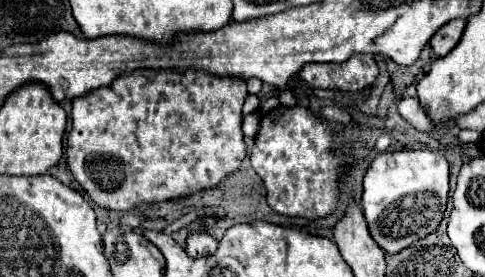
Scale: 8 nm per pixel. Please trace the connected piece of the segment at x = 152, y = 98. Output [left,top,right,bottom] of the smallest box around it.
[65,70,247,210]

